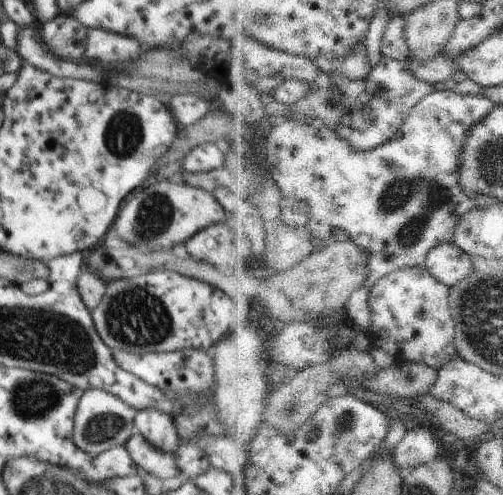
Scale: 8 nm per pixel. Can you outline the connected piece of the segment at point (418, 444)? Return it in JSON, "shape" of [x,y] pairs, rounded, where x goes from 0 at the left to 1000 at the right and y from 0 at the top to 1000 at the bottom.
{"shape":[[[837,861],[809,871],[805,889],[785,915],[785,935],[801,958],[823,956],[837,939],[869,929],[877,915],[875,893],[865,889],[859,867]]]}

